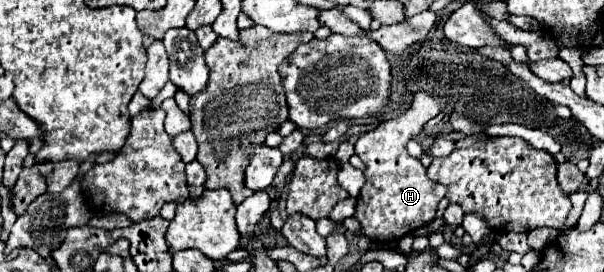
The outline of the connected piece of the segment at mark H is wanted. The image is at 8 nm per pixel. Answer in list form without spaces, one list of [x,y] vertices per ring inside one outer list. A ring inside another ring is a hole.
[[[419,90],[407,112],[359,136],[355,144],[355,154],[367,166],[367,170],[363,172],[367,182],[357,198],[355,218],[361,224],[361,232],[369,240],[377,244],[391,244],[415,232],[417,228],[429,224],[435,218],[437,204],[447,194],[447,188],[429,180],[423,164],[407,154],[407,142],[415,138],[423,130],[423,126],[431,118],[435,118],[441,110],[445,110],[449,104],[451,98],[447,96]]]

